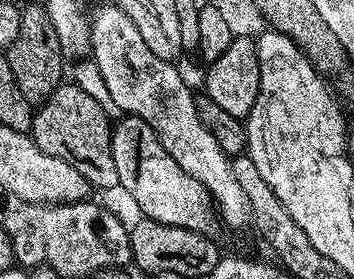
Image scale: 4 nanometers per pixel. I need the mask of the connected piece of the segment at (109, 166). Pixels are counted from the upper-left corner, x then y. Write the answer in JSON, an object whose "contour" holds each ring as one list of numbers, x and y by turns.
{"contour":[[61,84,34,111,29,131,37,148,49,156,63,158,87,177,88,183,95,186,119,186,117,168,111,156,109,122,103,115,105,106,88,92,74,84]]}

